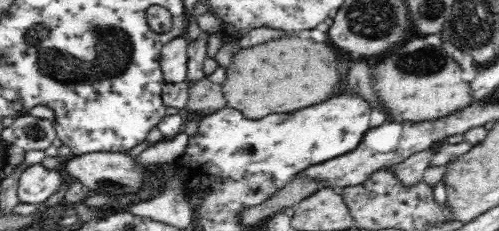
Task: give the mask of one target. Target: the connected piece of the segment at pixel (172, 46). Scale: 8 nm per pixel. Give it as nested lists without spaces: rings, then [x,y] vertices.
[[[187,35],[175,37],[162,47],[160,64],[168,83],[188,82]]]

